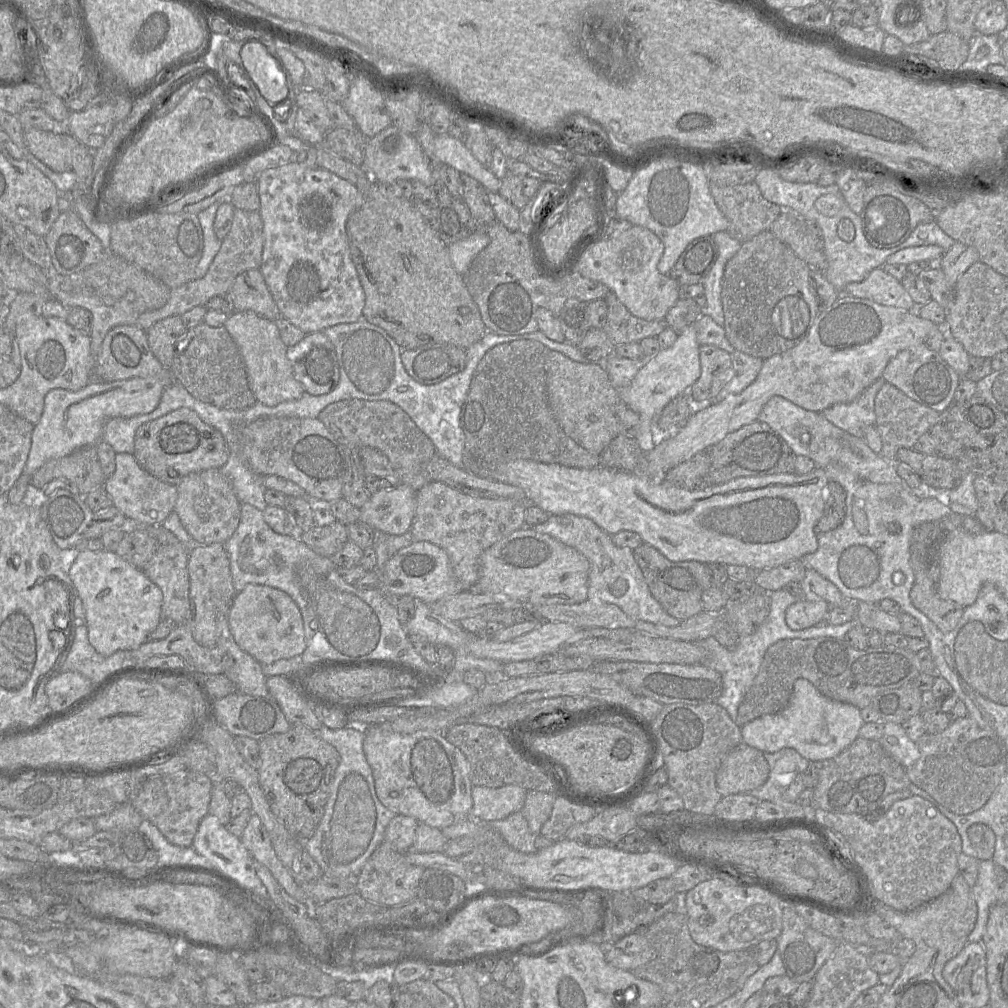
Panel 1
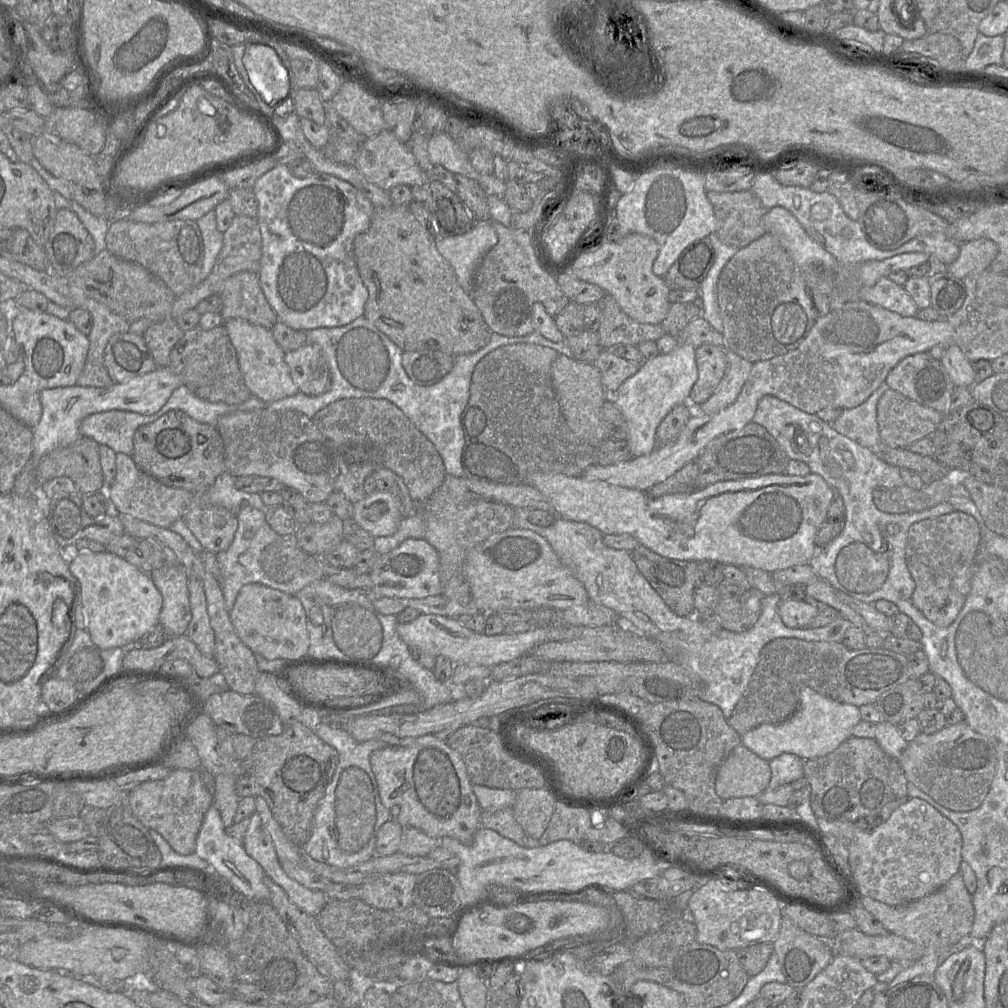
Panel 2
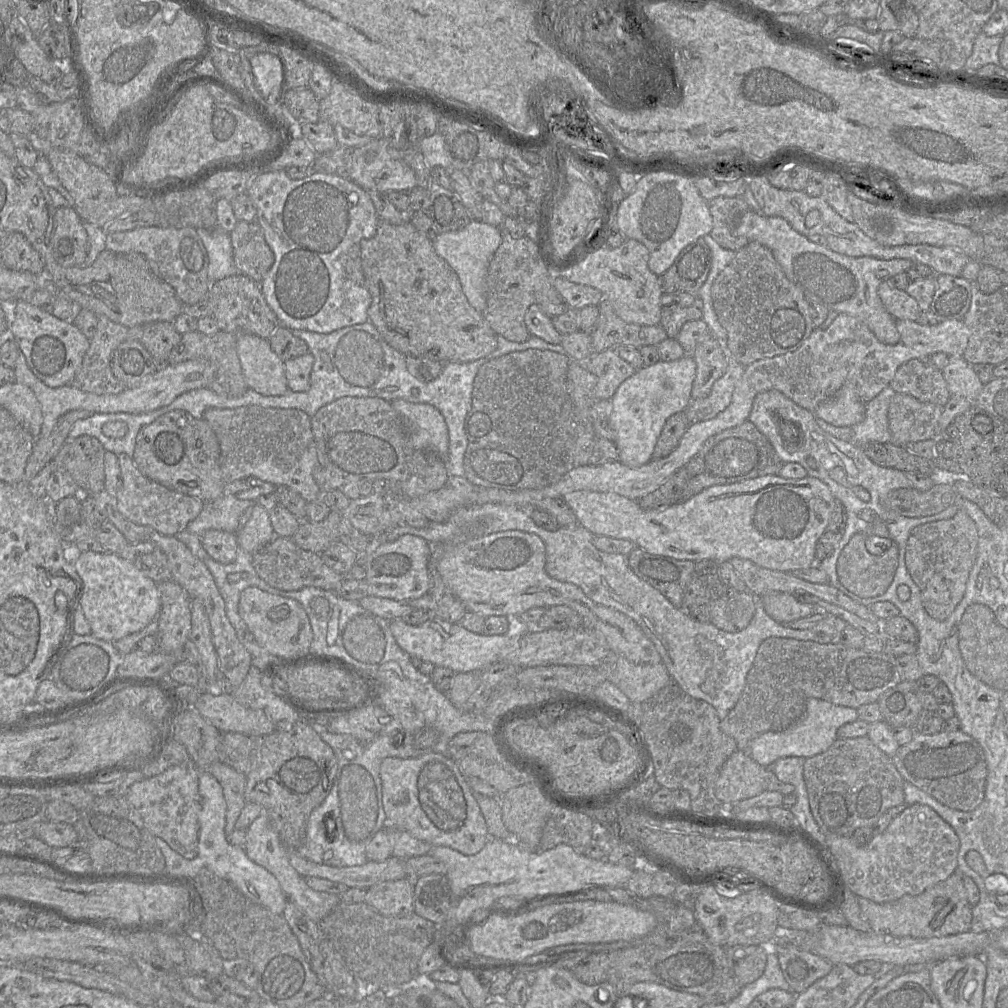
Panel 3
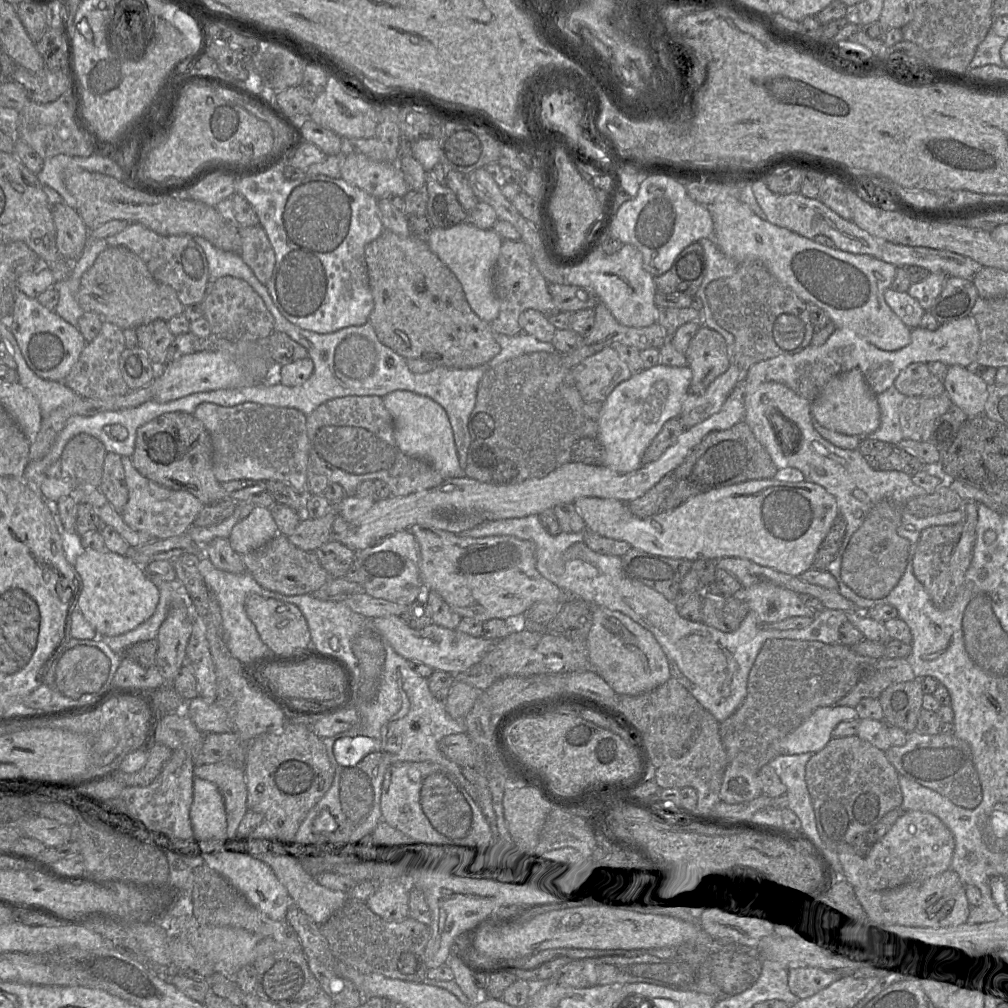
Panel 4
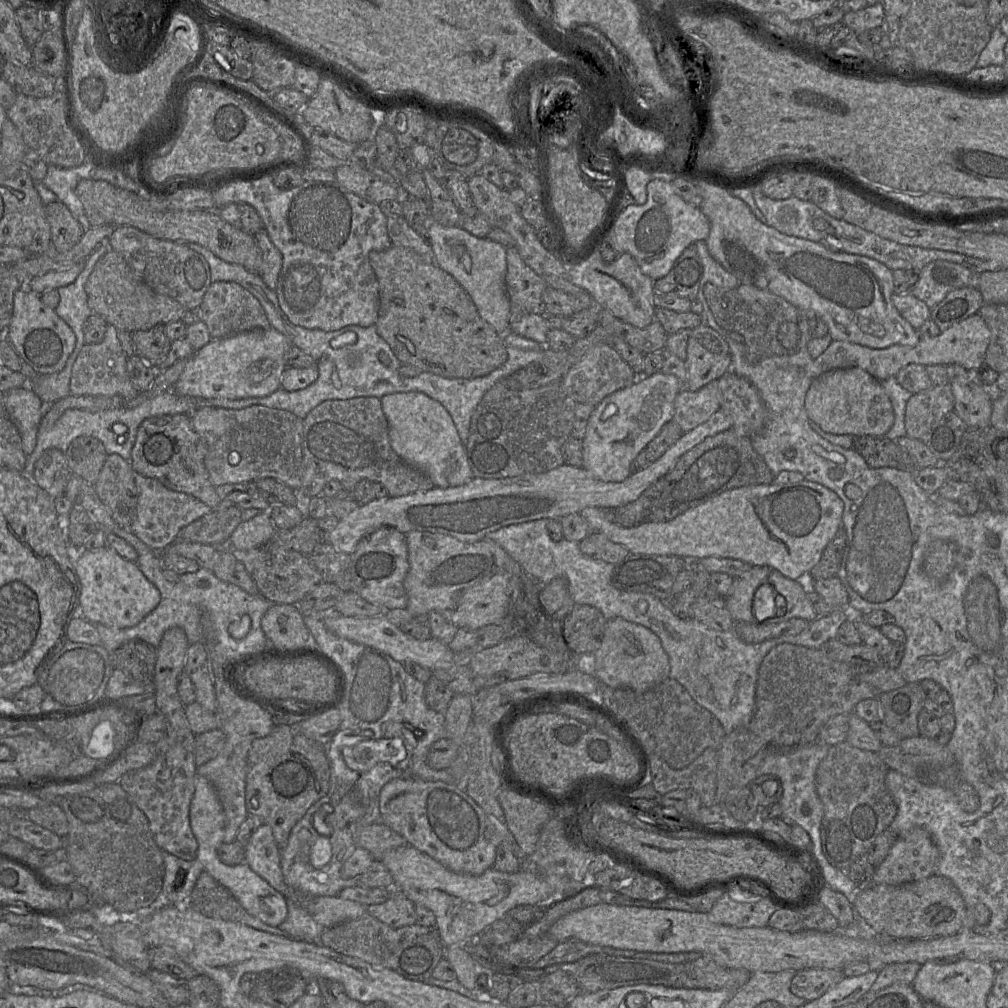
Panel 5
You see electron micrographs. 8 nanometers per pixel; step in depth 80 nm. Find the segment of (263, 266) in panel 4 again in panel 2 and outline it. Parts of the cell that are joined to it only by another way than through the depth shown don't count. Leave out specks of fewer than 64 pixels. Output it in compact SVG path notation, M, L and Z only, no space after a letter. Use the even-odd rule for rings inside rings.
M235 215L230 227L224 232L223 246L216 259L216 263L208 275L192 289L175 298L170 318L178 318L183 313L194 309L199 302L207 297L219 294L225 281L239 272L255 272L260 269L262 257L262 237L257 218Z

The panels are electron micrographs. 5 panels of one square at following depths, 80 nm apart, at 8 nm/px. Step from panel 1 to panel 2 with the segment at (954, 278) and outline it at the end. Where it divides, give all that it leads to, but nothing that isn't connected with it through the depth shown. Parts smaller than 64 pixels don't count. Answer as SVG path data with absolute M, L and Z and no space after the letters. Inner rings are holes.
M988 238L960 244L959 256L948 266L948 272L958 279L983 272L990 267L998 254L997 244Z

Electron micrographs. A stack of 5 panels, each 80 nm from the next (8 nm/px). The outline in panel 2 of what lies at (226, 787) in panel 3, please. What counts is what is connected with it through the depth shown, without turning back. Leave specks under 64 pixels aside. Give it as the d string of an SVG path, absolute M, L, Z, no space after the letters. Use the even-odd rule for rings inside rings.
M217 775L214 777L213 805L220 813L225 828L234 823L239 797L235 786L238 777Z

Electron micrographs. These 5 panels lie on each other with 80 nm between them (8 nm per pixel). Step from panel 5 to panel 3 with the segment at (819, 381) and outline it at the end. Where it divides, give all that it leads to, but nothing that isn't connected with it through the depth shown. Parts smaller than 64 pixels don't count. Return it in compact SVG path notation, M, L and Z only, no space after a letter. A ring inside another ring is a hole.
M844 384L838 392L821 403L813 412L825 422L837 427L852 427L865 417L865 404L857 394L855 386Z

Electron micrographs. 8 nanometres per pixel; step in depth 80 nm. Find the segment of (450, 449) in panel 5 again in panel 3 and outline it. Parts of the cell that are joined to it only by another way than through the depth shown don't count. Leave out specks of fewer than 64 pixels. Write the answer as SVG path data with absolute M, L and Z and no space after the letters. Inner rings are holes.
M403 399L391 401L408 430L410 444L418 450L428 450L442 461L449 449L448 428L443 415L430 404L411 403Z

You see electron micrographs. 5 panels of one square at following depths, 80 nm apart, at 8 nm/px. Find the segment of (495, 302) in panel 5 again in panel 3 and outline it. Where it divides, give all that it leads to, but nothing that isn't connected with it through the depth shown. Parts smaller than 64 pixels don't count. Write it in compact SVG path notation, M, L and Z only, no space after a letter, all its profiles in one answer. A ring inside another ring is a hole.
M472 220L463 229L438 234L432 241L436 253L457 274L462 290L470 305L480 313L486 309L486 277L490 261L501 244L499 227L482 220Z

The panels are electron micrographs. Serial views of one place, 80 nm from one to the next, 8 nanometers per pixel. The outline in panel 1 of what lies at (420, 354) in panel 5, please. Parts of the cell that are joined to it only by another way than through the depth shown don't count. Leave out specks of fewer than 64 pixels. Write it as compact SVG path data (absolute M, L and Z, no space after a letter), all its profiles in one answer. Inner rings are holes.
M373 181L368 192L362 194L362 204L349 216L346 232L351 259L365 293L362 317L385 330L402 350L430 343L446 343L467 349L487 332L463 276L452 264L448 245L425 223L409 199L392 192L391 185Z

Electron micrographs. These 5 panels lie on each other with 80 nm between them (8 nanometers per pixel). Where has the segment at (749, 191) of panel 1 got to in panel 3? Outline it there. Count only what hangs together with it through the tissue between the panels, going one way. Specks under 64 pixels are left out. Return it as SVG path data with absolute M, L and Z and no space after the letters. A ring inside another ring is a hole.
M743 196L717 197L710 201L709 209L713 218L710 235L725 249L739 251L751 241L737 235L737 227L749 205Z

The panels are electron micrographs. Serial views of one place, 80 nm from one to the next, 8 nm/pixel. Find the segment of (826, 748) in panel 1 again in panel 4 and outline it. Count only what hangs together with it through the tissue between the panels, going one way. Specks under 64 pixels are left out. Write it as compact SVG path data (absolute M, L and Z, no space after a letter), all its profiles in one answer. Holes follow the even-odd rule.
M820 707L817 708L799 727L777 742L777 755L795 755L817 753L833 738L832 731L841 722L858 718L854 707Z

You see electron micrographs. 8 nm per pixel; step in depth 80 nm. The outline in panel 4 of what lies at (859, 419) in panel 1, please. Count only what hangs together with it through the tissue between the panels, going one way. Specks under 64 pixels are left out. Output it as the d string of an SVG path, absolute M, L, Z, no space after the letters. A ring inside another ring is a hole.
M894 385L876 396L880 409L880 425L868 438L899 444L903 439L899 420L899 407L905 397Z

